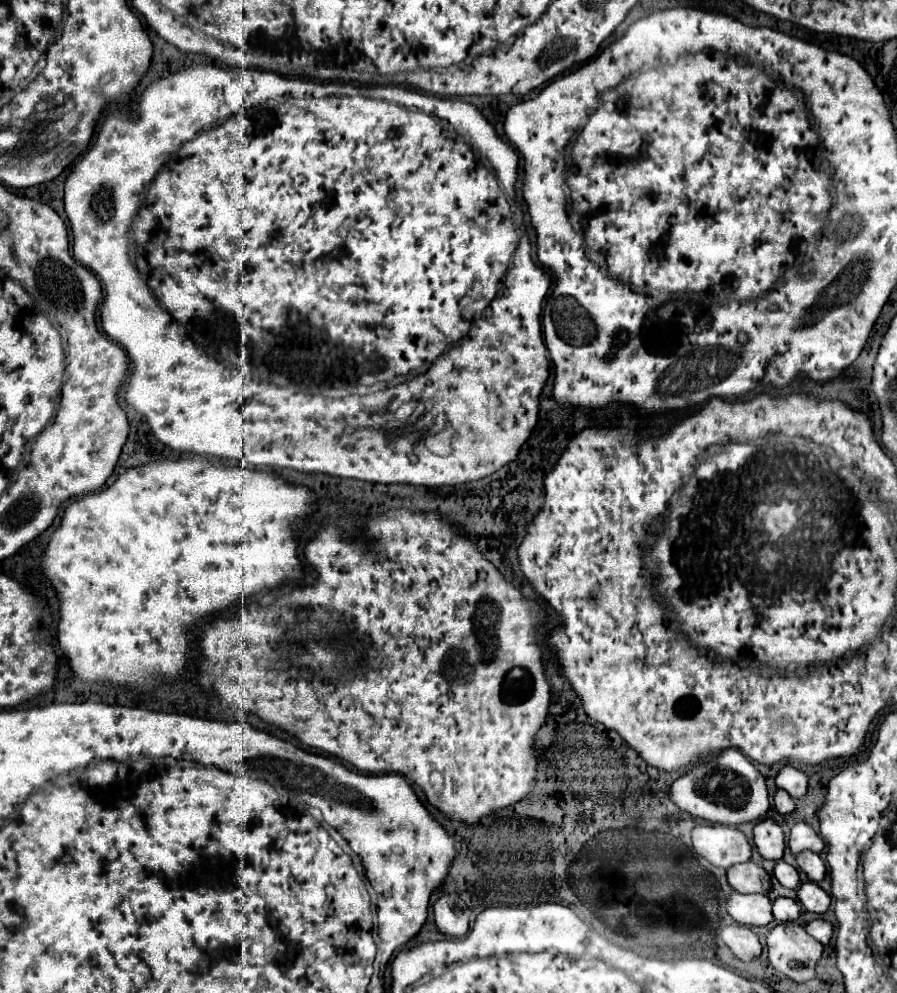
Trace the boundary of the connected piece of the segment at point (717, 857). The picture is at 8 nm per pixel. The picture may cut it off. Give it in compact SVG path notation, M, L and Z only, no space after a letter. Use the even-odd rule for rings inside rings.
M696 826L692 830L692 844L702 858L720 868L748 862L752 854L744 832L730 826Z

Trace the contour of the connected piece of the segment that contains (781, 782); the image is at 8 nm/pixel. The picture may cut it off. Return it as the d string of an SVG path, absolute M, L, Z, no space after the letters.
M784 766L776 776L776 786L786 790L792 798L802 798L808 792L808 776L792 766Z

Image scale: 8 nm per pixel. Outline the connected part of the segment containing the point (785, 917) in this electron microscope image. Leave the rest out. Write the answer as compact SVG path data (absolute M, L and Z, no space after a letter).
M778 898L772 904L772 912L776 922L792 922L800 918L800 904L792 898Z

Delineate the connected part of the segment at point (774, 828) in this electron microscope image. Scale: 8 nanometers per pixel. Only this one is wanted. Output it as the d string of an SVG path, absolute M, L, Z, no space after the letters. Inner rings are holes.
M764 818L754 826L754 844L762 858L766 860L782 860L784 856L784 834L782 828L772 822L770 818Z

